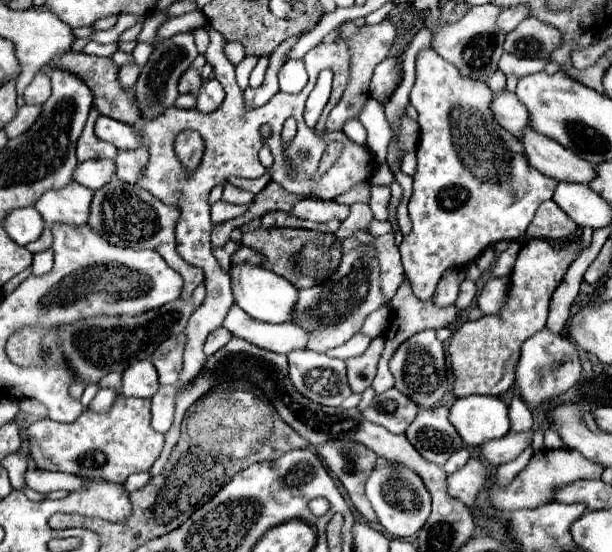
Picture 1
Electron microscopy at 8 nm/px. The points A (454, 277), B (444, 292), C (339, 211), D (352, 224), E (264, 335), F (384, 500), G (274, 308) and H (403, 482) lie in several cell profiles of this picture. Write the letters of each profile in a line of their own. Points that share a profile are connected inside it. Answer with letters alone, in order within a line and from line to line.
A B
C
D
E
F H
G

